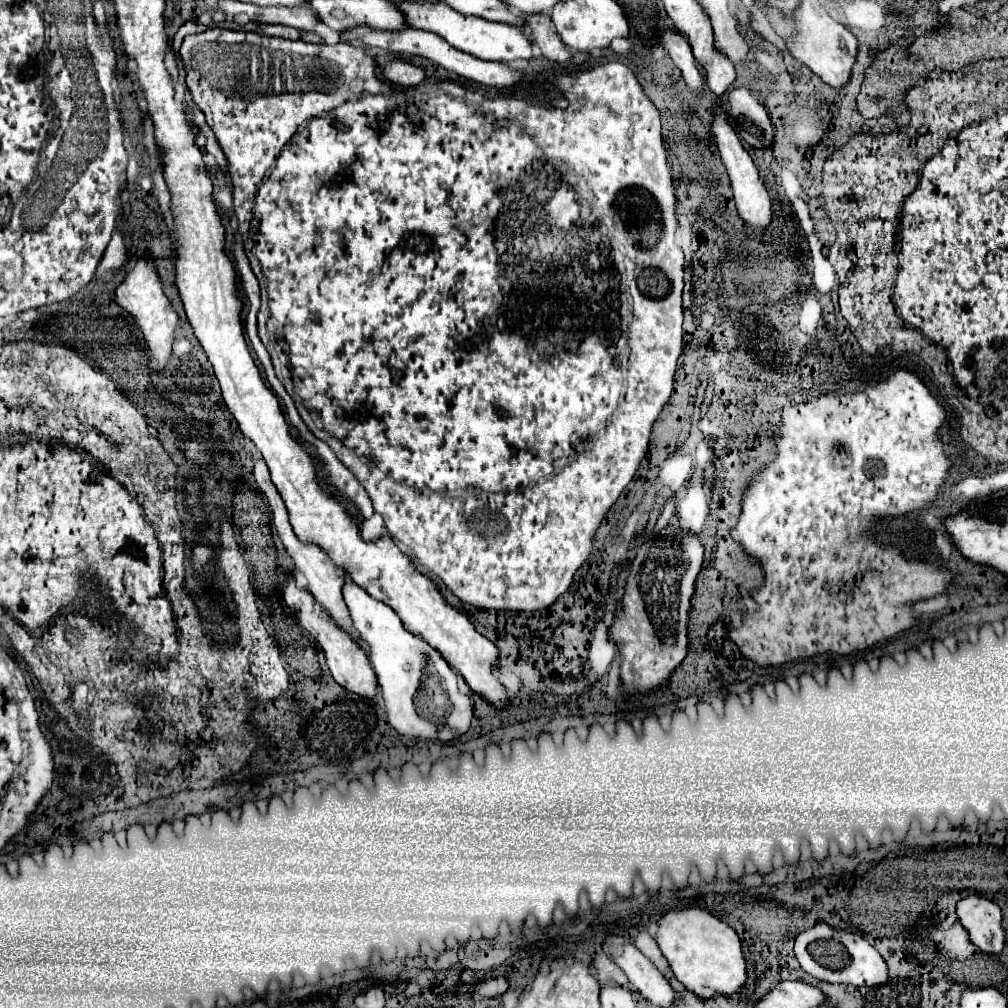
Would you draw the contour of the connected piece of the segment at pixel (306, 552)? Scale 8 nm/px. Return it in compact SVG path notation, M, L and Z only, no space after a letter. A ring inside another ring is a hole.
M254 453L254 479L256 479L256 483L260 485L260 491L266 495L266 499L268 499L268 503L270 503L276 531L278 531L278 535L280 535L280 539L282 539L286 551L288 551L288 555L294 559L296 571L304 573L306 579L308 579L310 593L314 595L314 599L316 599L318 603L322 603L322 605L326 607L326 611L332 615L332 619L336 621L336 625L340 625L344 631L348 631L354 641L360 641L358 635L356 635L356 629L352 627L352 619L350 619L350 615L348 615L348 607L346 607L346 603L344 603L344 599L342 599L342 591L340 591L340 587L342 587L342 583L340 583L340 571L334 567L332 559L328 557L328 553L326 553L322 547L318 547L318 545L314 545L314 543L300 543L300 539L296 537L296 533L294 533L294 529L292 529L292 525L290 525L290 519L288 519L288 511L286 511L286 507L284 507L284 501L282 501L282 497L280 497L276 485L274 485L272 479L270 479L270 471L268 471L268 467L266 467L266 463L264 463L264 459L262 459L262 455L258 455L258 453Z

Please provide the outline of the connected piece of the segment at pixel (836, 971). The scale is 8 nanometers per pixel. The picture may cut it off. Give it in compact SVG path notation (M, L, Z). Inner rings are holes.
M818 923L816 927L800 933L794 945L796 959L800 967L810 973L812 977L826 981L826 983L844 983L854 987L874 987L888 981L888 965L862 935L838 931L828 927L826 923Z

